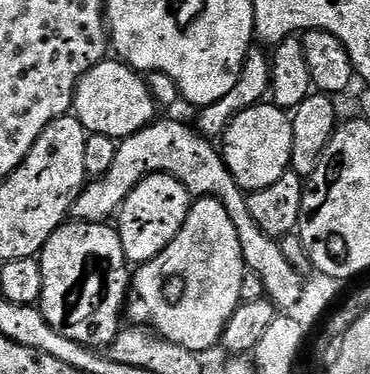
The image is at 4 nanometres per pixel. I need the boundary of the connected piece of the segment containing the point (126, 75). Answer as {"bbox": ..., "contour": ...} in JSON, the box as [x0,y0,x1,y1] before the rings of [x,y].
{"bbox":[73,58,157,141],"contour":[[[118,58],[102,60],[93,70],[81,78],[75,92],[73,114],[87,128],[92,136],[107,136],[120,141],[129,134],[137,134],[145,126],[154,124],[157,119],[157,101],[152,96],[146,79],[134,68],[130,68]]]}

